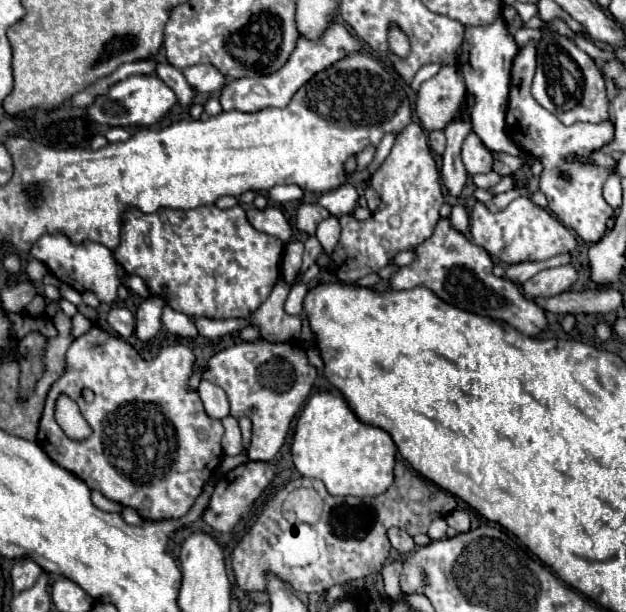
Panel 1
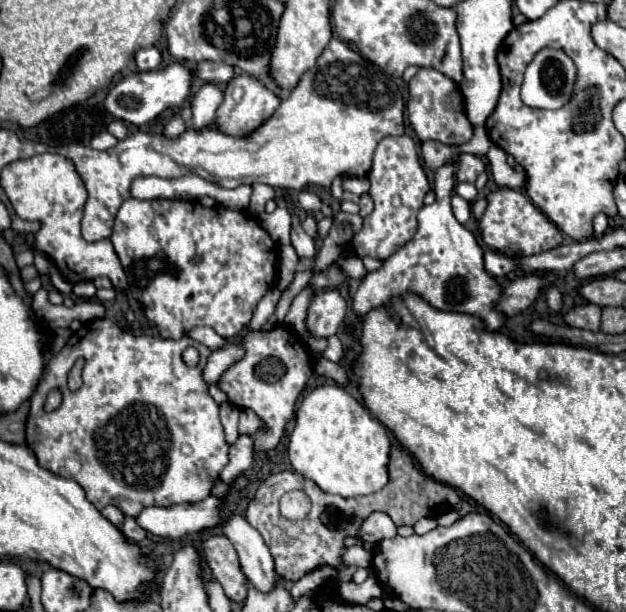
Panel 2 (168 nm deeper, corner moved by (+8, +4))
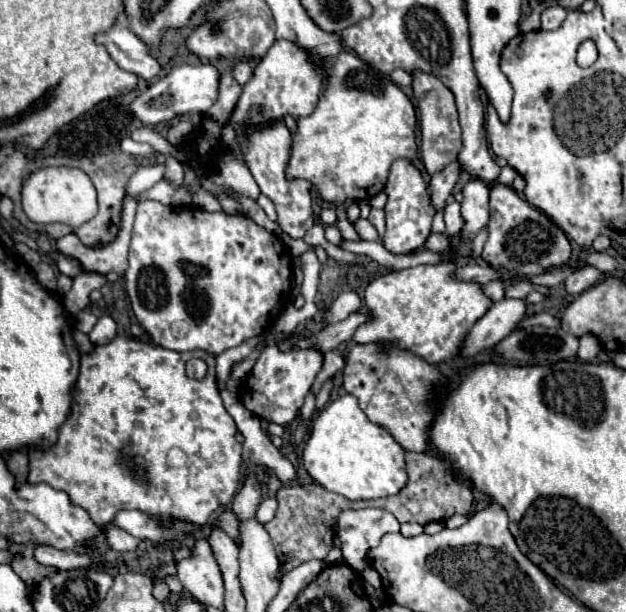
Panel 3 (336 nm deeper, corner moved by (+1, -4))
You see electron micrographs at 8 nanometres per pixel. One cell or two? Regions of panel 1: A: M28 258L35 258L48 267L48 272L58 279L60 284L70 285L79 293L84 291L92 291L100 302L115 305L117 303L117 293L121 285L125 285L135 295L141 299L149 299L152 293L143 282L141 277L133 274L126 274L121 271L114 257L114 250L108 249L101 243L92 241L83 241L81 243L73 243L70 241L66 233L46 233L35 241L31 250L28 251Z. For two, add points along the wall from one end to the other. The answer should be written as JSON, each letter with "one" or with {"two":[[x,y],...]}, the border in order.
{"A":"one"}

